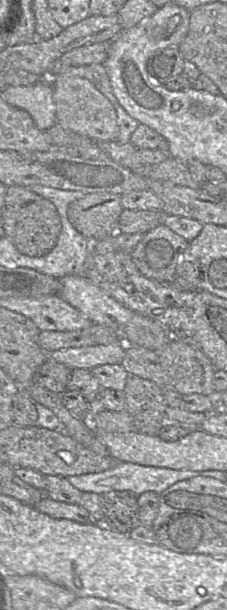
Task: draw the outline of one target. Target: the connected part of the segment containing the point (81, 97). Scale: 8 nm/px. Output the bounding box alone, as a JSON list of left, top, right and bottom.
[51,75,119,142]

